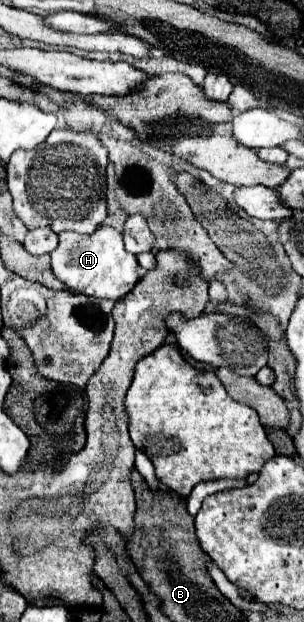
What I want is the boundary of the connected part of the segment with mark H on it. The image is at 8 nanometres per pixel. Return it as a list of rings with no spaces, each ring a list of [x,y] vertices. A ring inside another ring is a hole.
[[[99,226],[89,236],[77,232],[61,232],[59,246],[51,252],[51,268],[53,274],[69,290],[95,298],[119,300],[139,282],[137,258],[125,250],[123,234],[111,226]]]

